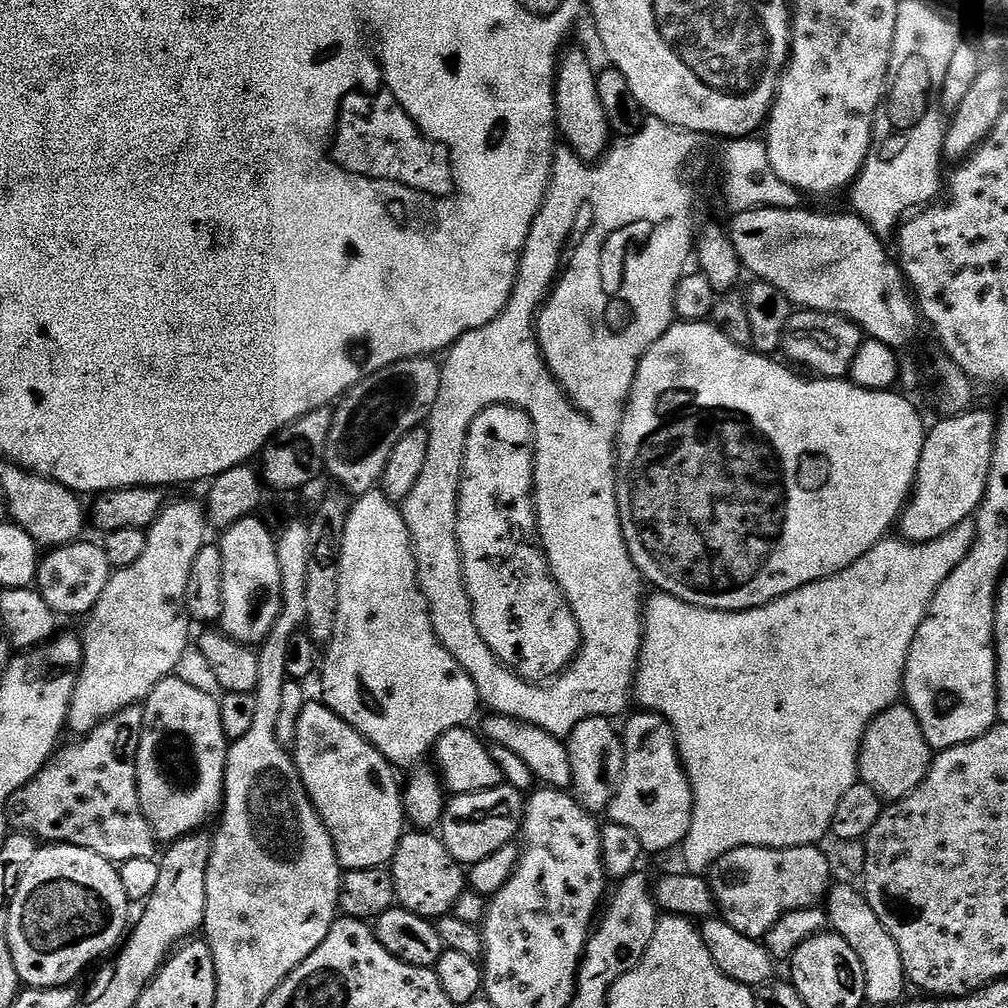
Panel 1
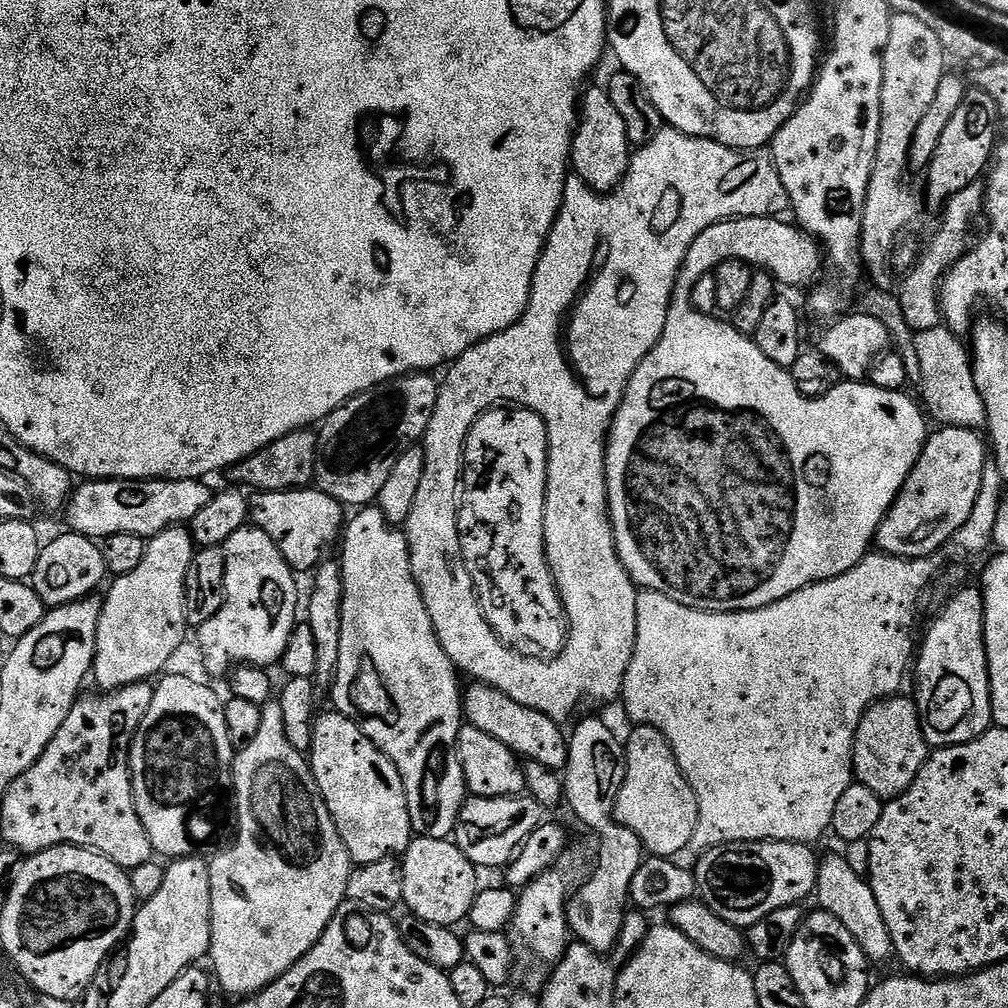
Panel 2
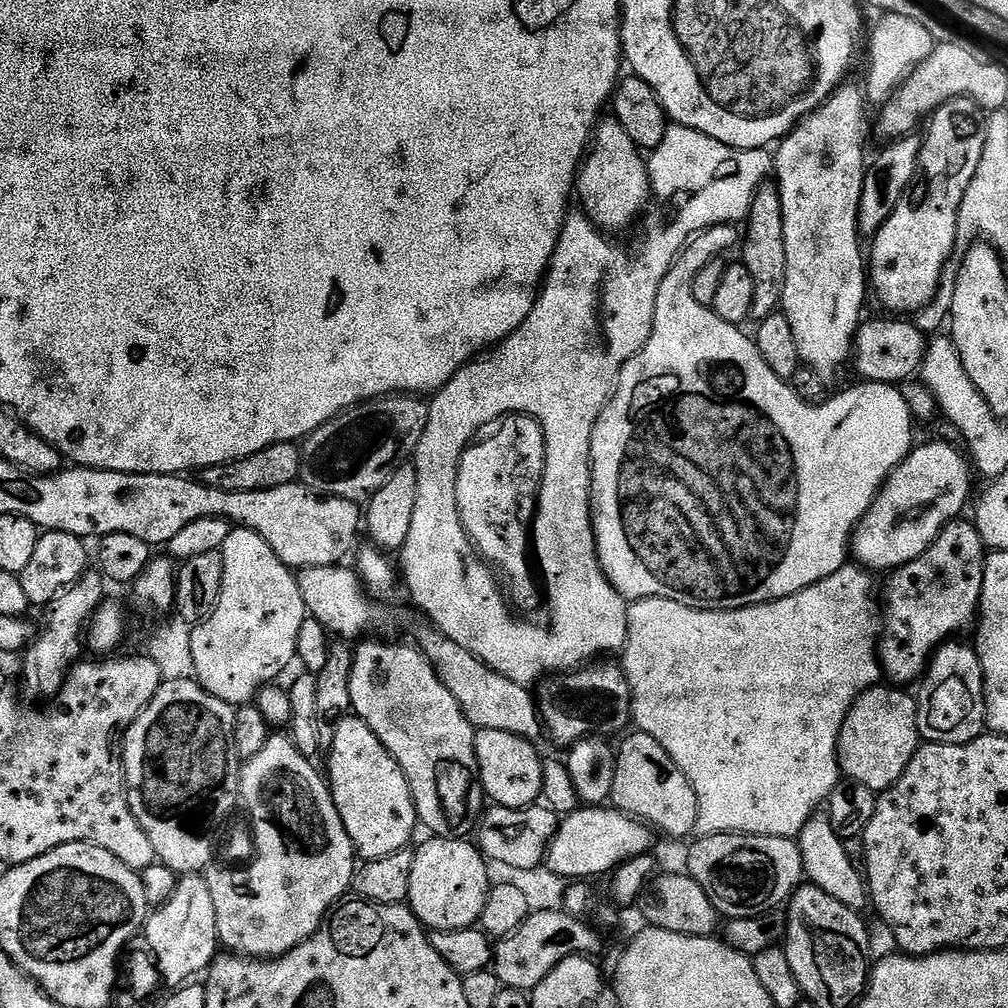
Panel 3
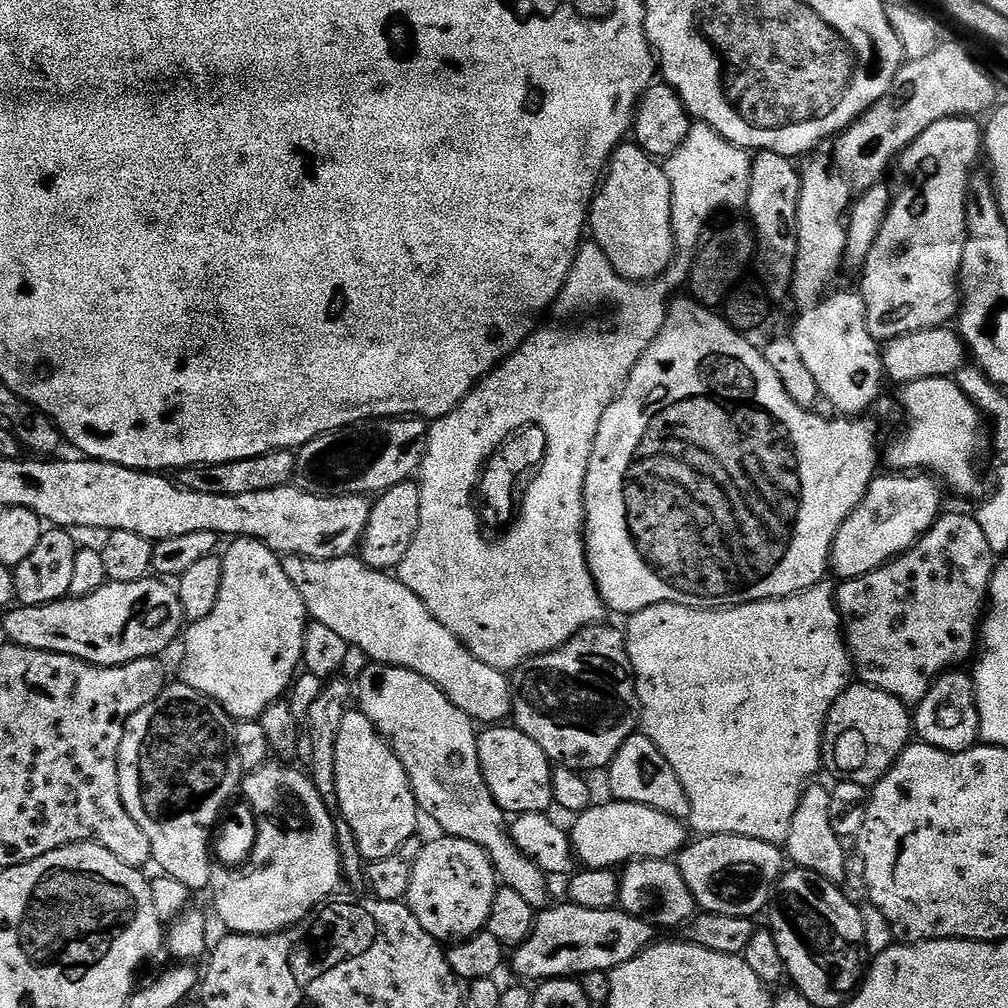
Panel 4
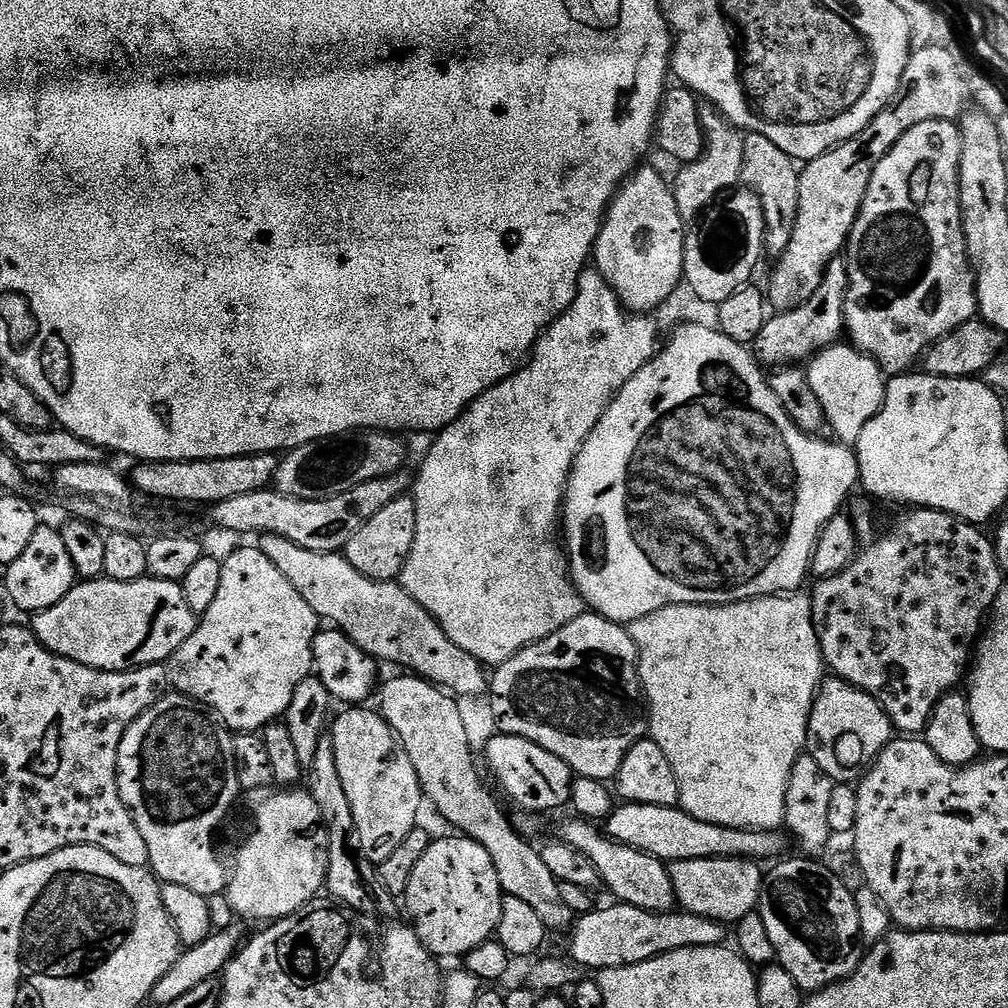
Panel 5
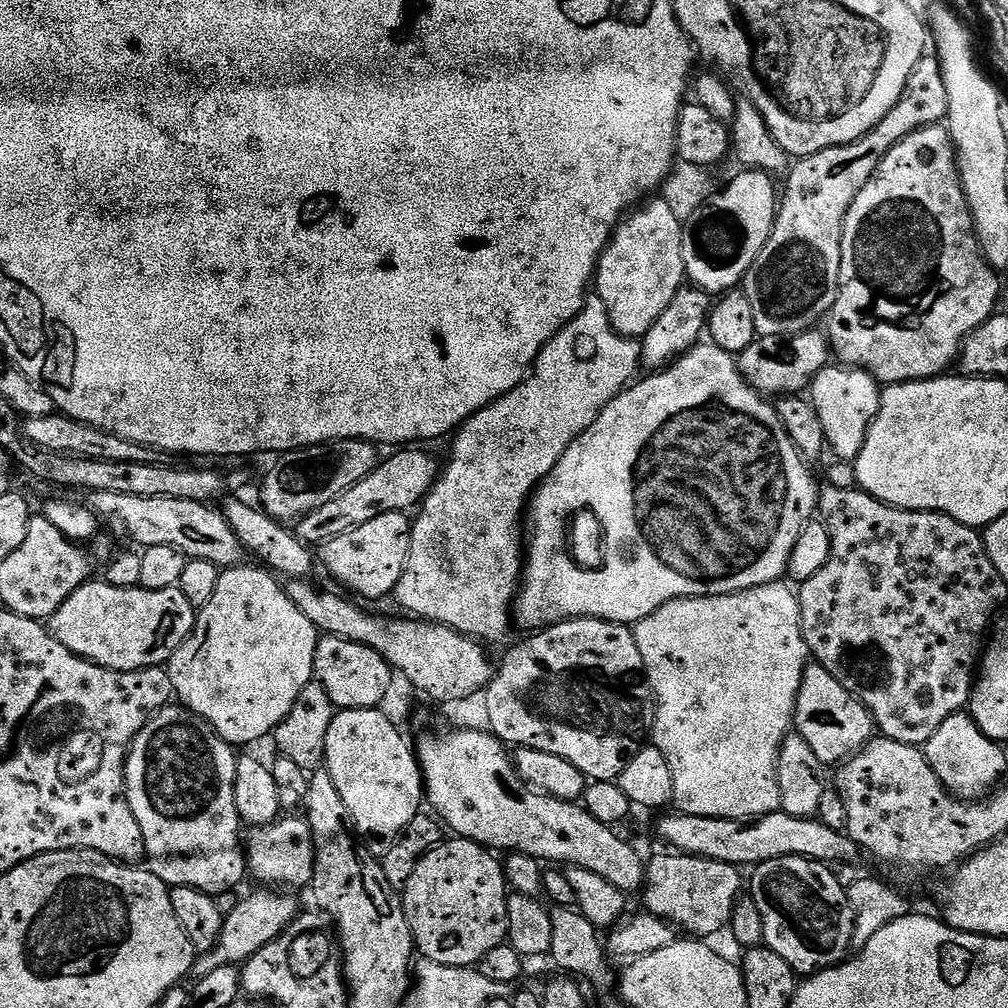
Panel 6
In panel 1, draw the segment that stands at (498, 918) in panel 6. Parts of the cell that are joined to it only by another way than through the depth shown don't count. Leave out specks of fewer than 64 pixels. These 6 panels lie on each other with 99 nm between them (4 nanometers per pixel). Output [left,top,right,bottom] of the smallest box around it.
[390,830,466,918]

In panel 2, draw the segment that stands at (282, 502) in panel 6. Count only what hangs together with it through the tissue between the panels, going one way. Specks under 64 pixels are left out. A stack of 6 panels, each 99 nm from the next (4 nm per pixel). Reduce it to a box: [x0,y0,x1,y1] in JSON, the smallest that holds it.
[315,372,440,506]

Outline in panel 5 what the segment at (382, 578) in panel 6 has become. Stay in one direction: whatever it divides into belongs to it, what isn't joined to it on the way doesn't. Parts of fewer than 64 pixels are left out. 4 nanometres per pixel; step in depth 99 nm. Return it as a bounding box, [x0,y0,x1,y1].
[342,494,417,581]

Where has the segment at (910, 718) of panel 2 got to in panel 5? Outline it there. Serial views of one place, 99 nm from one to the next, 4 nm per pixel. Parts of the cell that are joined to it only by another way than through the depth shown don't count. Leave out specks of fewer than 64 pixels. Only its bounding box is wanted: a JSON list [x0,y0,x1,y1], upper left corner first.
[806,678,893,784]

